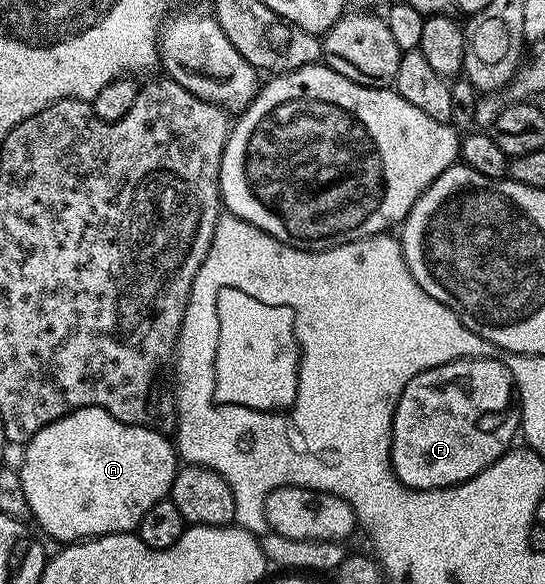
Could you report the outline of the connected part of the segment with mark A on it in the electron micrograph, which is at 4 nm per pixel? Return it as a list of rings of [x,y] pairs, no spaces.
[[[78,408],[57,418],[57,422],[49,422],[33,434],[22,452],[23,461],[18,461],[17,467],[29,510],[34,523],[43,527],[42,535],[56,542],[78,542],[114,532],[134,533],[145,513],[170,497],[177,471],[177,449],[168,437],[166,440],[151,426],[121,422],[103,408]]]

